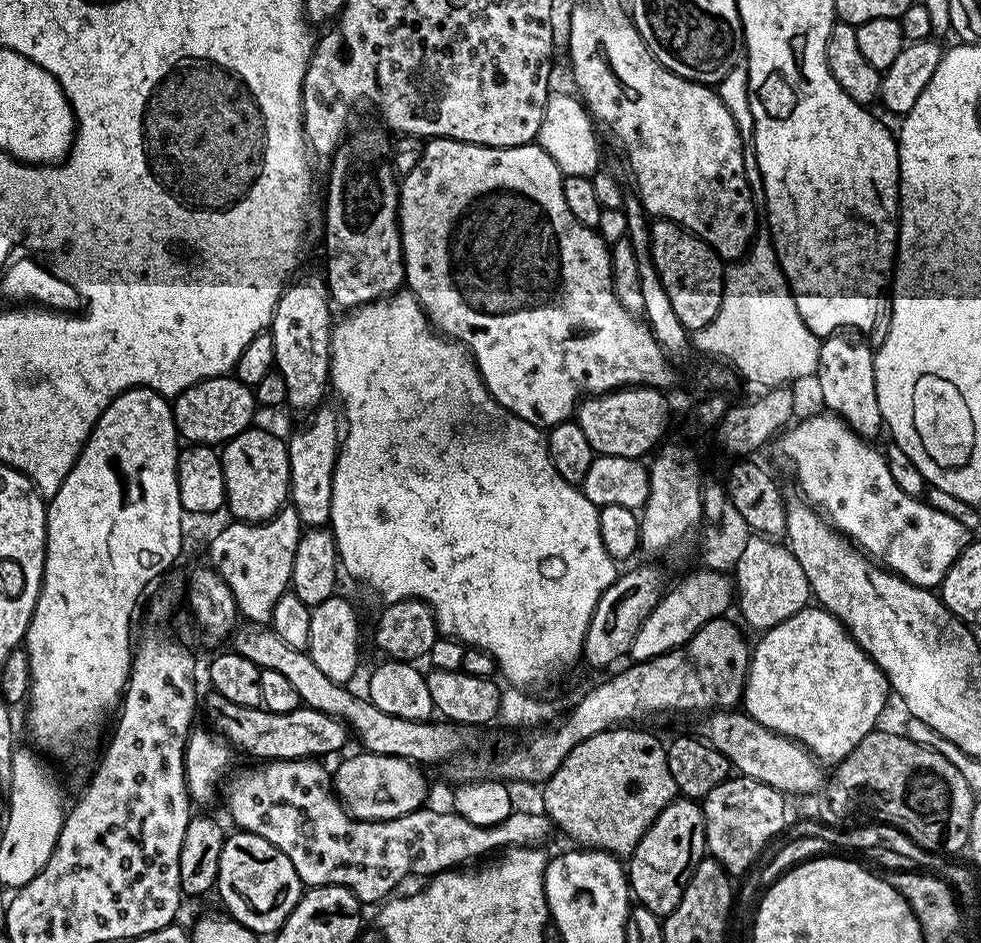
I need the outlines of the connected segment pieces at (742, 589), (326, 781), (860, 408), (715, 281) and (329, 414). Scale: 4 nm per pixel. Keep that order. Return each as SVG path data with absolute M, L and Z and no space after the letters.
M752 534L734 569L734 604L737 609L740 607L741 618L750 627L757 628L757 633L763 634L778 626L778 622L786 622L786 618L809 607L812 599L806 573L787 543Z
M309 758L270 760L257 763L257 768L240 768L223 781L222 800L224 796L224 804L239 831L266 838L266 842L278 846L278 850L282 850L282 854L294 862L294 870L298 870L301 885L313 888L323 884L346 886L365 905L391 897L397 891L395 888L407 876L431 878L438 872L459 869L467 865L464 864L467 860L476 860L495 848L507 850L544 846L547 845L548 835L554 832L552 821L540 810L514 810L501 824L494 826L474 826L474 822L466 822L466 818L462 818L455 810L435 812L431 806L419 808L417 812L393 820L358 820L344 809L332 787L329 769L327 772L320 764L323 763L319 759Z
M841 330L823 337L819 341L820 353L814 356L814 376L820 387L820 400L832 415L845 420L863 440L872 442L884 428L882 410L878 406L878 390L874 378L873 345L869 344L859 332Z
M657 219L650 228L652 234L652 257L662 282L662 290L670 297L678 322L695 334L718 314L724 293L725 261L704 240L688 232L673 220Z
M321 406L307 417L308 425L287 437L290 462L290 507L298 514L305 529L323 528L332 519L332 491L334 490L334 466L340 452L342 420L329 406Z

